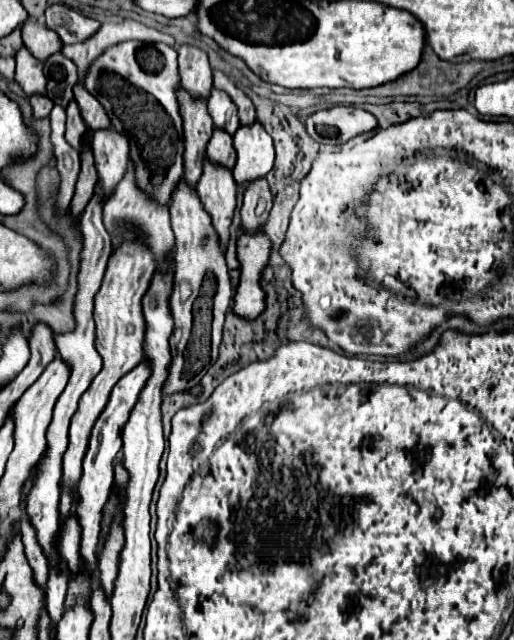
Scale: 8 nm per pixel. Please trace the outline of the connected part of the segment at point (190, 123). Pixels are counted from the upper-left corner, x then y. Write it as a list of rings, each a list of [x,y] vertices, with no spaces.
[[[180,88],[180,108],[184,116],[184,182],[190,188],[196,188],[196,182],[202,176],[202,164],[206,156],[208,140],[212,138],[214,124],[208,116],[206,102],[194,100]]]

